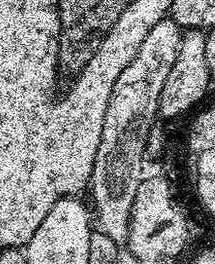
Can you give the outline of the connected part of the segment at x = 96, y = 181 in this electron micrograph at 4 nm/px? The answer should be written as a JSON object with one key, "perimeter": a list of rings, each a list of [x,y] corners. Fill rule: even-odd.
{"perimeter":[[[169,17],[153,25],[153,29],[145,33],[145,41],[141,41],[137,53],[133,53],[133,61],[129,61],[129,65],[121,69],[121,77],[113,81],[113,93],[109,93],[109,105],[101,125],[101,145],[97,145],[97,157],[93,157],[89,201],[93,206],[94,226],[120,245],[126,244],[129,237],[133,197],[137,197],[137,189],[145,178],[143,158],[149,154],[147,142],[156,130],[161,89],[165,77],[169,77],[169,69],[173,69],[173,61],[177,59],[182,36],[181,28]]]}

